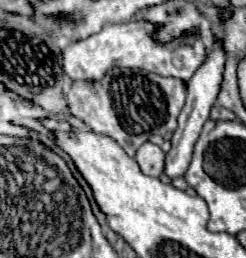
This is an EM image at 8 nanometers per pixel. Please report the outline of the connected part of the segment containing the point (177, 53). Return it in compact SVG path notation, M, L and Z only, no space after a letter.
M126 21L118 25L104 25L104 29L84 41L72 41L64 51L64 71L70 79L102 79L104 73L114 67L130 67L158 73L162 77L178 77L188 81L194 71L204 63L206 49L202 37L176 37L174 43L160 45L152 39L154 25L150 21Z

